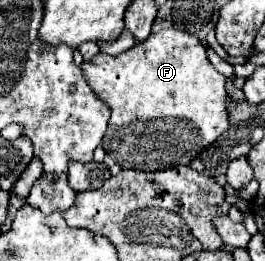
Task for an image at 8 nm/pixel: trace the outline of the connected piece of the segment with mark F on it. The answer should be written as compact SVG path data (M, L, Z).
M166 28L158 34L150 34L148 40L118 56L98 54L90 62L82 64L82 72L94 92L112 108L102 148L112 152L114 162L122 168L156 172L178 164L190 164L202 150L206 150L230 128L226 76L210 64L204 44L196 36L190 36L182 30Z

